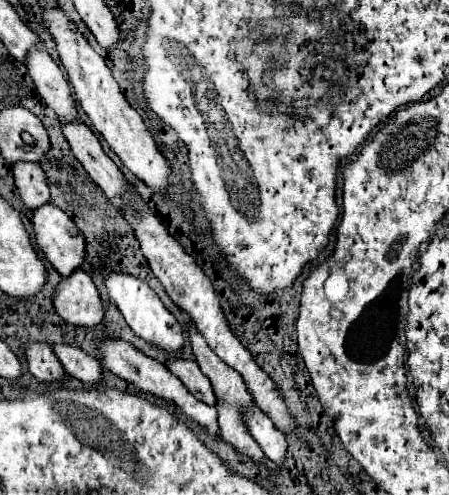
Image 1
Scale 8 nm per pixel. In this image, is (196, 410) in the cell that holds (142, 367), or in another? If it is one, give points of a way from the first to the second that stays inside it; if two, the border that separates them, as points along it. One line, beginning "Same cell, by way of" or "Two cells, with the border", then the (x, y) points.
Same cell, by way of (195, 410)

